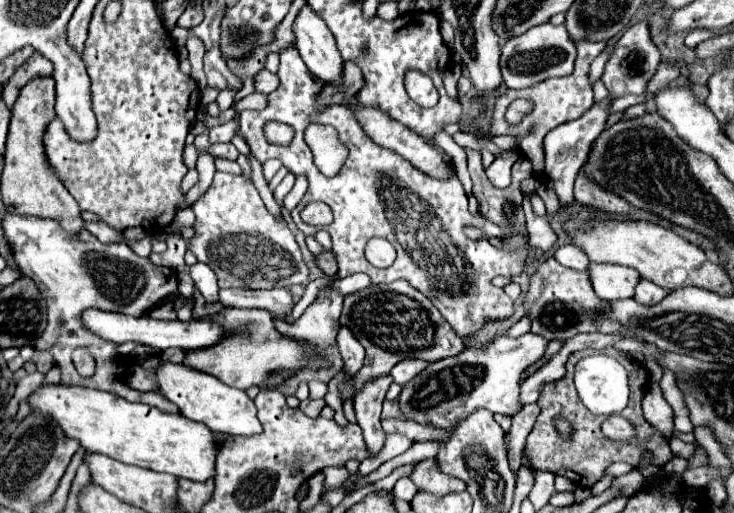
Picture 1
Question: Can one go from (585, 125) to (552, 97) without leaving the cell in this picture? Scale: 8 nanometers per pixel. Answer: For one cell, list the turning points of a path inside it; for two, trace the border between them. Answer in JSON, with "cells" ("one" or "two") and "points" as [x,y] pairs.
{"cells":"two","points":[[548,178],[545,175],[545,150],[543,147],[546,134],[550,130],[557,128],[560,124],[571,122],[583,116],[595,103]]}

